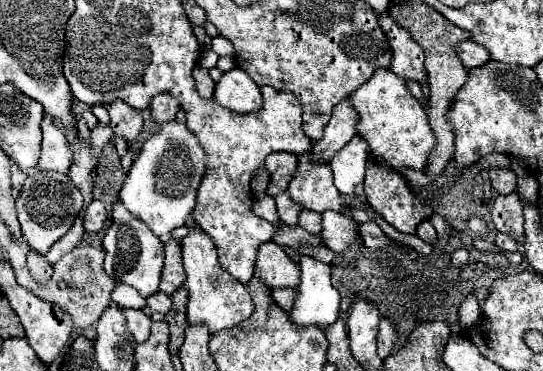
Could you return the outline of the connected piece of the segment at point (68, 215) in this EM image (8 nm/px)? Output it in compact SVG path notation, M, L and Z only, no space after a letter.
M40 170L32 172L20 190L20 198L16 200L22 234L28 246L42 256L50 250L50 246L56 240L60 240L70 230L80 208L82 208L80 190L70 182L66 174L56 174L56 172L40 172Z

